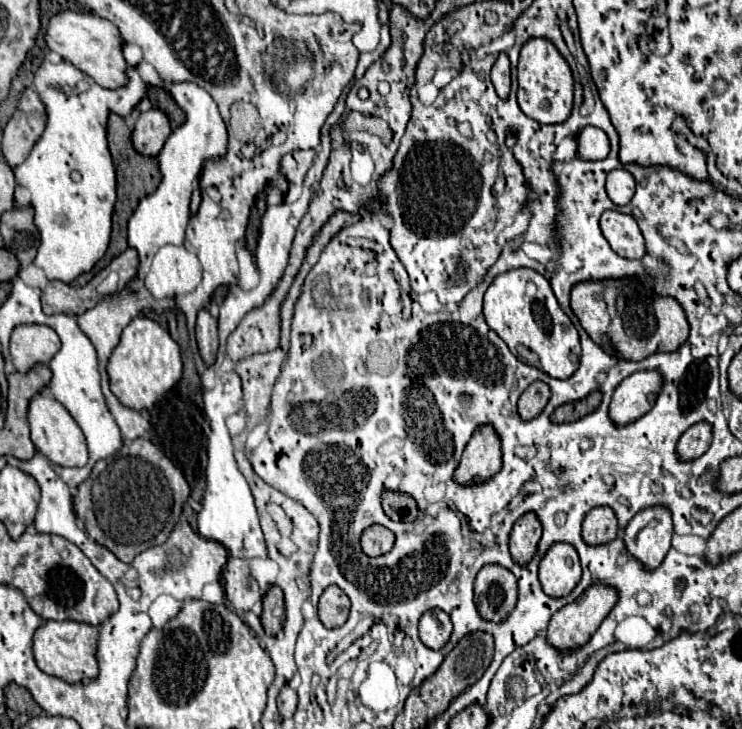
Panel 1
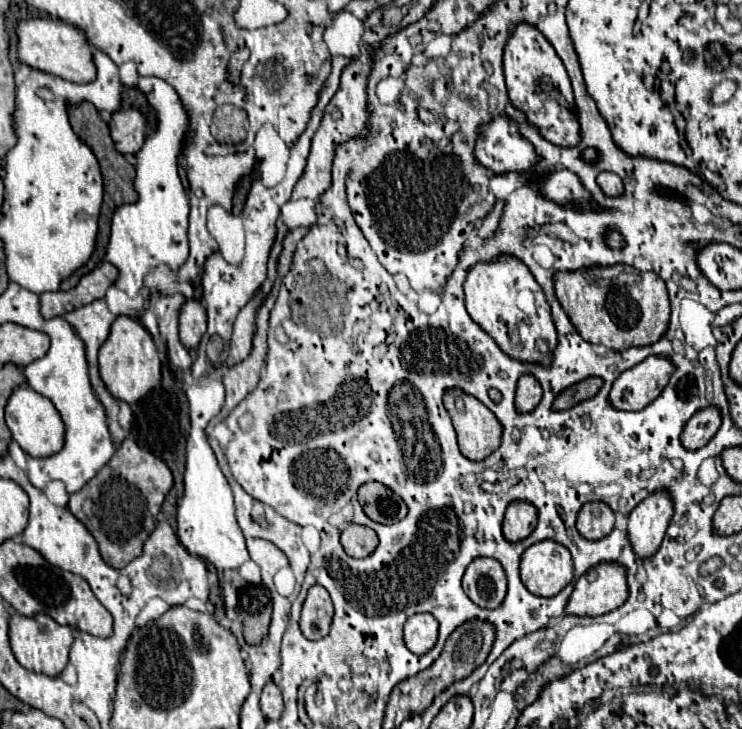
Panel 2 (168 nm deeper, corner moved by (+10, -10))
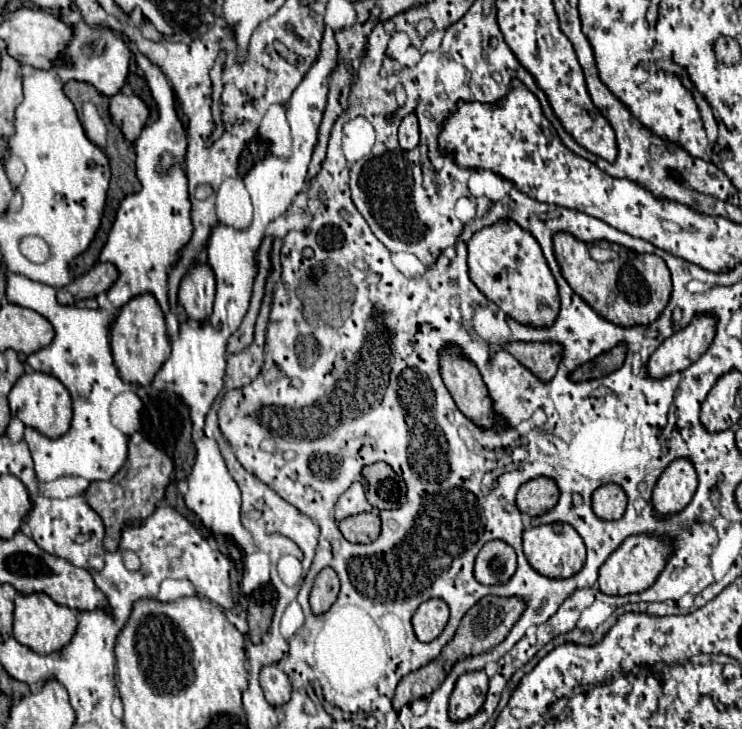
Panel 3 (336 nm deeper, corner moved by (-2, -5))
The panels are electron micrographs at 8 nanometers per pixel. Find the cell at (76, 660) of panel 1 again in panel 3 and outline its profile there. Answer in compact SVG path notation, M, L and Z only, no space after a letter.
M32 592L32 594L16 594L14 598L14 638L32 648L38 654L50 654L60 648L64 648L78 626L76 612L68 606L56 604L48 594L44 592Z

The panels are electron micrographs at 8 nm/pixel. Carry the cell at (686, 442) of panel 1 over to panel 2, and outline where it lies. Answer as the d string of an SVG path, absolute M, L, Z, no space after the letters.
M706 407L706 409L698 411L684 425L684 431L680 435L680 441L682 441L684 449L696 451L696 449L704 447L716 435L718 427L720 427L720 413L714 407Z

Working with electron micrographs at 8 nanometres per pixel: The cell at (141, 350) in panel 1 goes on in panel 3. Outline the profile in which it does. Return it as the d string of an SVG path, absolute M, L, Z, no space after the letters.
M140 294L130 298L118 312L110 330L110 348L114 364L124 382L146 386L160 370L164 360L170 356L170 338L166 332L164 314L152 294Z

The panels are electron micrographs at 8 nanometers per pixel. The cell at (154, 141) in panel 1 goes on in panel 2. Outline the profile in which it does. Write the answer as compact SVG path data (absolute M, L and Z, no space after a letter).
M120 109L112 115L110 131L122 155L136 155L146 139L146 119L136 109Z

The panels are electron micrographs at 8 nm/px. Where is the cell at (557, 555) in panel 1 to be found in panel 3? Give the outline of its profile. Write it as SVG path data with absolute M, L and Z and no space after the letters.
M542 524L534 528L526 528L522 534L522 544L530 566L550 578L568 578L576 574L586 560L584 542L570 524Z

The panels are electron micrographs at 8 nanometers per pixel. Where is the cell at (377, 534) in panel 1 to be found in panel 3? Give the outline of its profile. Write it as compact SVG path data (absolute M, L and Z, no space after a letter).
M362 512L340 520L338 528L346 540L368 544L380 534L380 518L378 512Z

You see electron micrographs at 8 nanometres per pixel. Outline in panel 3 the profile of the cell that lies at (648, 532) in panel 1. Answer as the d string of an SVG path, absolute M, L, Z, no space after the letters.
M676 458L676 462L670 462L652 492L656 514L664 518L682 510L692 500L696 484L696 470L688 458Z

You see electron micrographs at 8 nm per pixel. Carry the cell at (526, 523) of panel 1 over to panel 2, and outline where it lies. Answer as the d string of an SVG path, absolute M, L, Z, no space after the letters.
M514 501L508 505L502 523L502 533L510 543L528 537L534 531L534 527L536 527L536 509L530 503Z

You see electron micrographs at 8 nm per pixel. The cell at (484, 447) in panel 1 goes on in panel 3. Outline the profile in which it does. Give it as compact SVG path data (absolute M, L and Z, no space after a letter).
M444 346L444 350L440 350L440 374L456 406L472 422L478 426L494 424L494 410L488 388L482 382L476 364L470 358L464 358L458 346Z

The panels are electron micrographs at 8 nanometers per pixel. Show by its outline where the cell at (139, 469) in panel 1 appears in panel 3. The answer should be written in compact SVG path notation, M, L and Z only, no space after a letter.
M136 432L128 438L128 460L122 466L122 470L106 482L102 480L92 482L84 494L90 508L104 522L104 528L106 528L106 536L102 540L104 550L114 552L118 548L120 532L126 522L142 522L156 510L156 502L164 498L172 470L174 470L174 464L168 458L168 454L156 448L154 444L150 444L142 434Z

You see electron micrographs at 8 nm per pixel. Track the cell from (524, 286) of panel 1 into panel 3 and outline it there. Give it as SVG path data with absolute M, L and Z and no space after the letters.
M510 218L480 228L468 240L468 268L472 282L510 318L528 326L550 326L560 310L556 280L540 244Z

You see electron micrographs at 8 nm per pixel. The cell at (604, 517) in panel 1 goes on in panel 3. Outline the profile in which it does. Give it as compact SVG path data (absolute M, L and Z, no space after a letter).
M604 484L592 494L592 508L598 518L618 520L626 510L626 494L618 484Z

